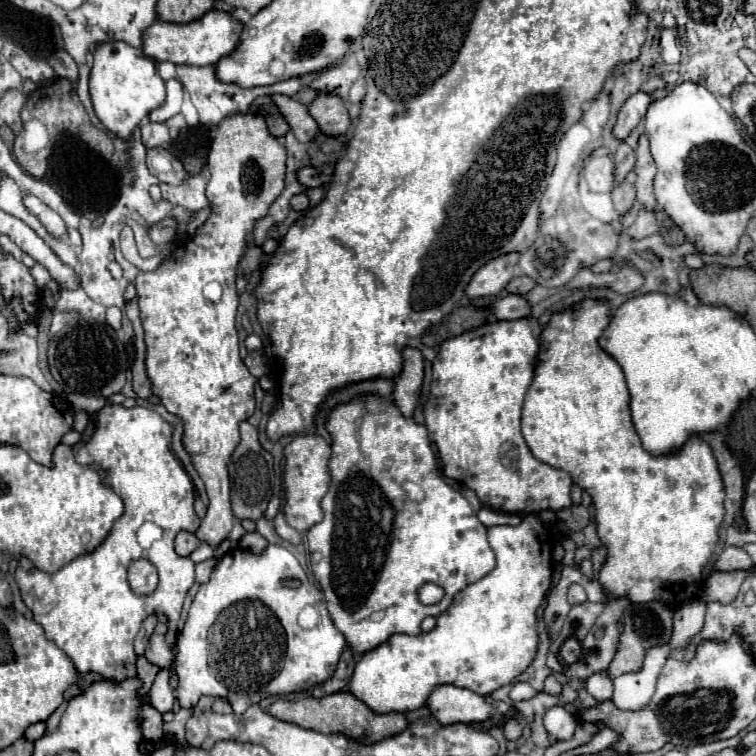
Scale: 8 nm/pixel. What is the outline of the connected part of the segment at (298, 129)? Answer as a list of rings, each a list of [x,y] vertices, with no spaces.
[[[273,94],[273,102],[277,104],[283,118],[287,118],[287,124],[299,142],[311,142],[315,138],[319,128],[317,128],[317,122],[307,112],[305,104],[283,94]]]

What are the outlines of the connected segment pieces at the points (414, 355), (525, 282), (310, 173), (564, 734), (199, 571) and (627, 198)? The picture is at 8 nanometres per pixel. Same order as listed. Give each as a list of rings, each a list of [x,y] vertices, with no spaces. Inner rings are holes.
[[[407,346],[403,350],[403,368],[401,374],[395,378],[393,388],[393,402],[403,416],[413,414],[421,392],[421,382],[423,382],[423,354],[419,348]]]
[[[517,276],[513,278],[509,284],[507,284],[507,292],[509,294],[519,294],[519,296],[525,296],[531,288],[535,288],[535,280],[531,280],[529,276]]]
[[[305,166],[299,170],[299,182],[307,188],[317,188],[317,186],[323,186],[317,170],[313,166]]]
[[[553,706],[545,714],[545,728],[551,738],[555,740],[569,740],[573,738],[577,720],[563,708],[563,706]]]
[[[209,558],[209,560],[201,562],[201,564],[197,564],[195,566],[195,580],[197,582],[207,582],[209,580],[209,574],[211,574],[211,570],[215,566],[215,562],[217,562],[217,558]]]
[[[631,172],[615,190],[613,190],[613,200],[615,200],[615,208],[617,212],[627,212],[631,206],[633,206],[633,200],[635,200],[635,174]]]

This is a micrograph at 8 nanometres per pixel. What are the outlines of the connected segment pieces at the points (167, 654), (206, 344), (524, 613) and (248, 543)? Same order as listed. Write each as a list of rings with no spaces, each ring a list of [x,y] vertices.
[[[153,634],[149,644],[147,644],[145,658],[159,668],[169,668],[171,666],[171,648],[167,644],[167,638],[159,636],[159,634]]]
[[[235,114],[233,118],[225,118],[217,126],[213,146],[209,152],[209,172],[211,178],[207,182],[205,194],[211,204],[211,216],[205,224],[197,228],[195,238],[191,238],[183,248],[175,248],[157,270],[139,272],[135,286],[147,344],[145,366],[153,394],[159,396],[167,412],[183,420],[183,448],[189,452],[191,462],[199,472],[209,496],[207,514],[201,520],[201,526],[195,532],[195,536],[199,540],[205,540],[211,548],[217,548],[225,538],[229,538],[235,520],[231,512],[231,482],[227,462],[235,446],[239,444],[239,424],[255,412],[255,376],[247,370],[239,356],[239,332],[235,328],[239,308],[239,296],[235,290],[237,266],[245,250],[251,246],[255,222],[267,216],[269,206],[285,188],[285,146],[269,134],[261,116]]]
[[[535,514],[523,518],[519,526],[489,528],[489,544],[493,552],[497,552],[495,570],[455,594],[455,602],[439,614],[437,626],[431,632],[421,632],[417,636],[393,634],[375,650],[365,652],[355,664],[355,678],[349,682],[355,698],[365,702],[371,710],[387,714],[421,708],[439,684],[455,684],[479,696],[489,696],[493,690],[511,684],[535,660],[535,650],[539,646],[537,610],[551,586],[551,558],[543,550],[543,544],[549,544],[547,540],[551,540],[551,534]]]
[[[253,532],[253,534],[245,534],[239,544],[241,544],[243,548],[247,548],[247,550],[251,550],[251,552],[257,554],[257,552],[261,552],[261,550],[267,546],[267,540],[265,540],[261,534]]]

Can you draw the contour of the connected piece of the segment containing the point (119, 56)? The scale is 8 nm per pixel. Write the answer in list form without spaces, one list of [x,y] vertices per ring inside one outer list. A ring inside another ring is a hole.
[[[103,42],[93,52],[89,74],[89,94],[101,124],[119,140],[133,140],[133,130],[139,122],[165,100],[165,82],[157,72],[157,62],[147,58],[141,48],[125,42]]]

